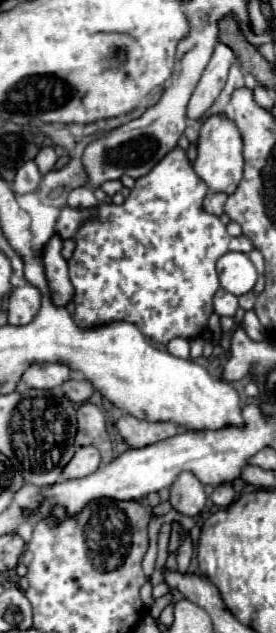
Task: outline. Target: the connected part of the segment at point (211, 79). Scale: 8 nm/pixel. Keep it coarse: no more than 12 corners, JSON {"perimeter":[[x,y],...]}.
{"perimeter":[[214,48],[188,102],[186,116],[200,120],[226,84],[236,56]]}

